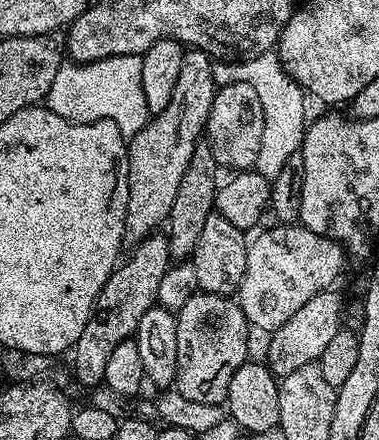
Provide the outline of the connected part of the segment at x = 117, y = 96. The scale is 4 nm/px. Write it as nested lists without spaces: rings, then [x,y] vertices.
[[[111,56],[94,60],[89,64],[66,62],[54,74],[54,83],[46,97],[46,106],[54,114],[76,124],[88,124],[91,120],[109,120],[118,126],[125,138],[131,138],[146,126],[150,113],[146,106],[146,94],[142,92],[142,62],[139,56]]]

